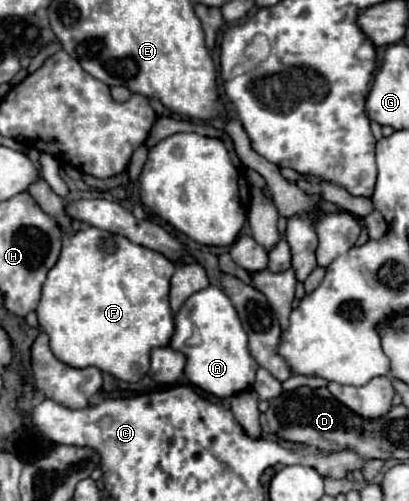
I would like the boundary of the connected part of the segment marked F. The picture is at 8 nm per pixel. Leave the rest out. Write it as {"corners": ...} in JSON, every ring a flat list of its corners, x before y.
{"corners":[[84,228,80,232,76,232,68,246,62,248,60,252,60,258,58,258,58,264,48,272,48,278,42,286,42,298,40,298,40,328,48,334,50,338,50,348,54,352,54,356,58,356,58,360,62,360,64,364,70,364,74,368,86,368,86,366,96,366,100,368,102,372,108,372,124,382,138,382,150,368,150,350,154,346,168,346,170,340,172,340,172,334,174,334,174,316,172,316,172,310,170,310,170,302,168,302,168,292,170,292,170,278,174,274,176,266,174,262,170,262,166,256,162,256,160,252,154,252,150,248,144,248,144,246,138,246,134,242,130,242,126,236,118,236,118,234,112,234,112,232,106,232,106,230,100,230,100,228]]}

